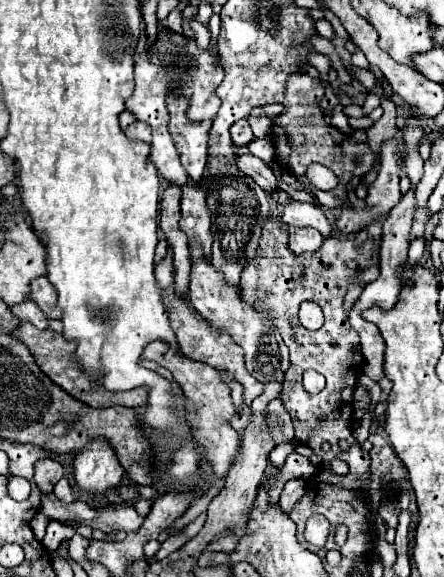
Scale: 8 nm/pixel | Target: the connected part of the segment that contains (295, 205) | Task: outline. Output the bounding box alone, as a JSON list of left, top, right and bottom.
[282,202,332,238]

